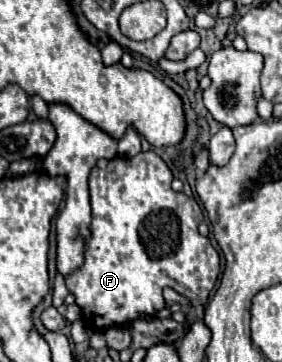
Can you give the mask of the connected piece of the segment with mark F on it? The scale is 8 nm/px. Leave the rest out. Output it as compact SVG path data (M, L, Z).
M139 152L133 158L113 158L101 168L93 168L89 174L89 194L91 194L91 240L85 252L85 262L79 270L65 278L69 292L75 294L75 302L83 310L85 324L95 332L105 332L111 326L129 326L133 320L153 314L165 308L163 288L171 286L181 296L189 298L191 306L205 306L209 292L213 290L219 276L219 254L211 246L209 238L197 232L203 220L203 210L193 196L185 192L175 192L171 188L173 174L161 156L155 152Z

